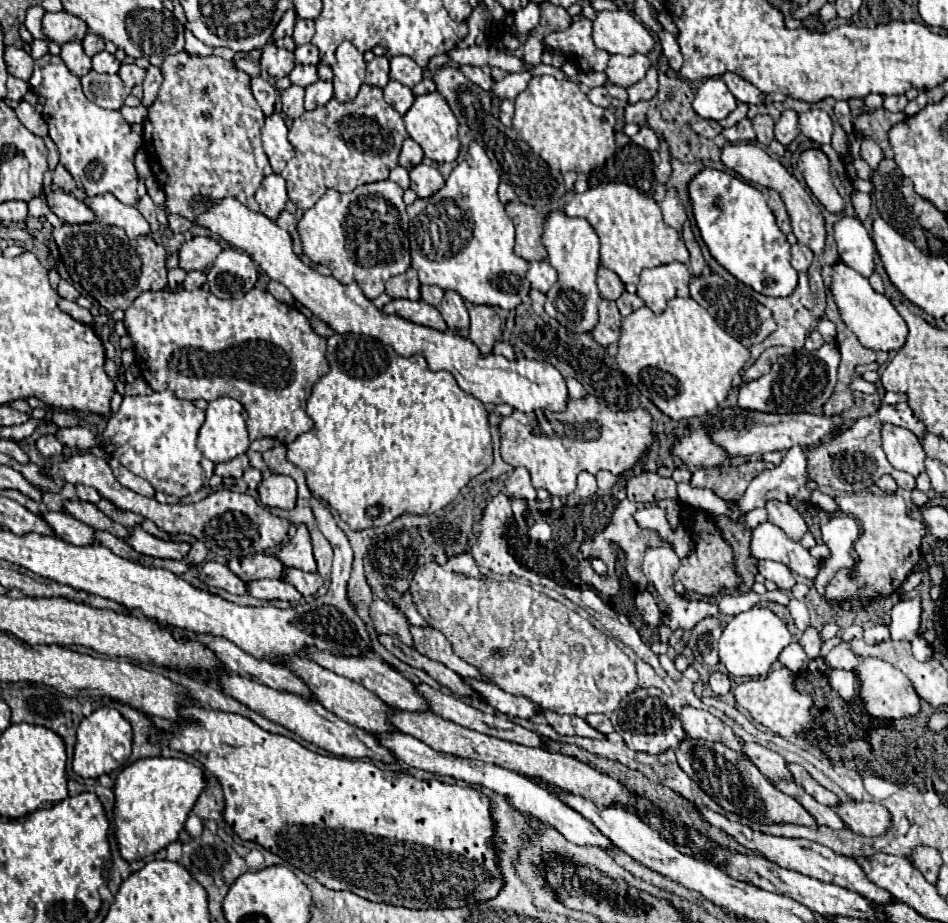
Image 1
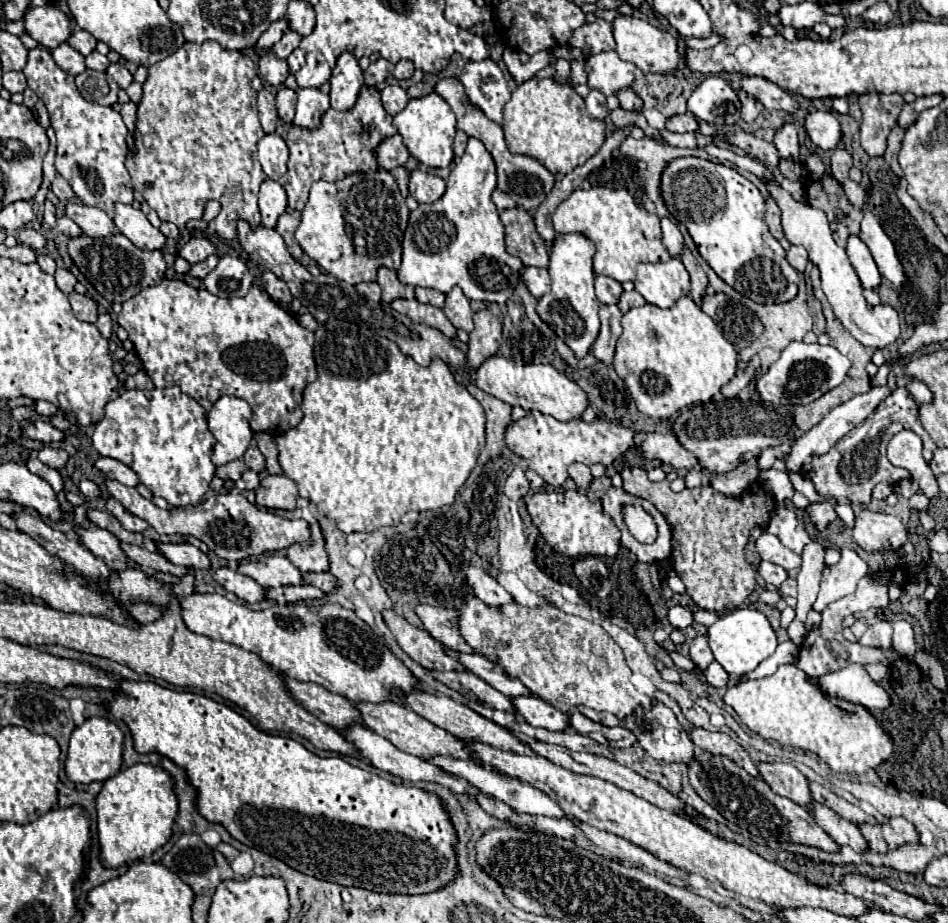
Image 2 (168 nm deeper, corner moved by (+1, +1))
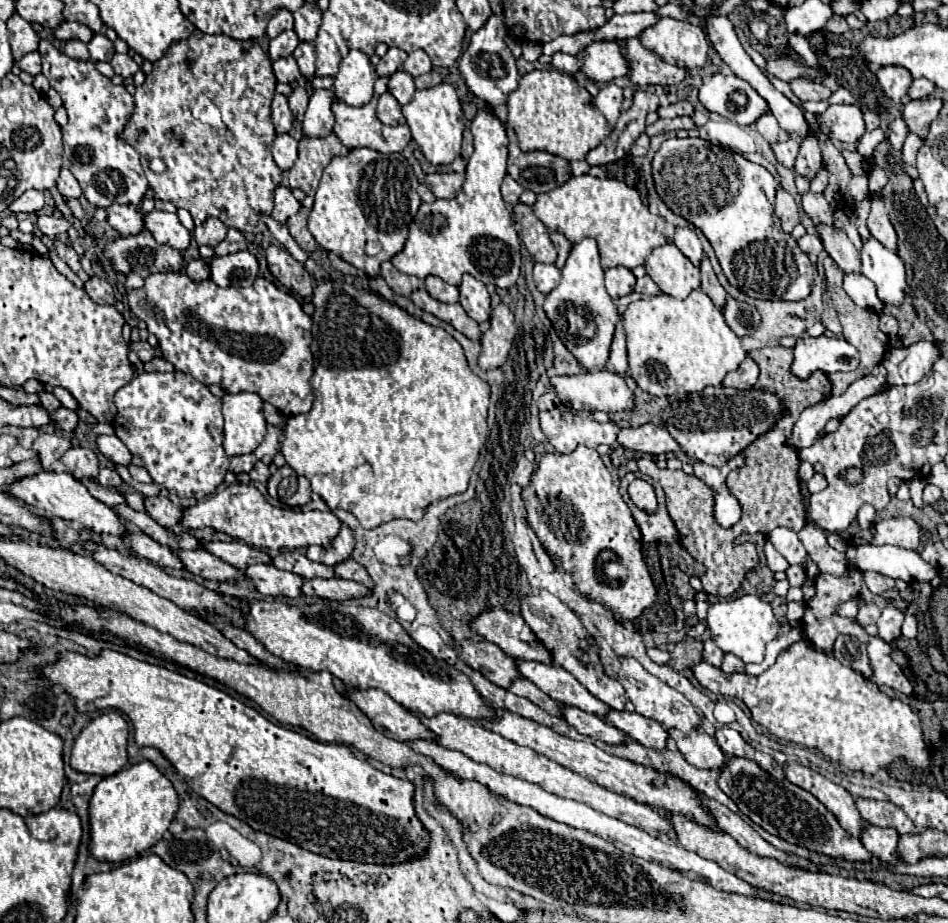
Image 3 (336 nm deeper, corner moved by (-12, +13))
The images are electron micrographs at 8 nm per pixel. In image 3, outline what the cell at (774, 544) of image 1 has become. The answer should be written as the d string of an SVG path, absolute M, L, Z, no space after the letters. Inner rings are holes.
M775 527L771 533L769 533L769 541L773 543L773 547L791 563L791 565L799 565L803 567L805 565L805 557L807 557L807 551L803 549L799 537L795 531L787 529L787 527Z

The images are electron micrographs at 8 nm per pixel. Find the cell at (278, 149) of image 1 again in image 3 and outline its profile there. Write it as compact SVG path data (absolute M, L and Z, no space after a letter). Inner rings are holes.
M277 135L273 143L273 159L279 165L279 169L291 169L297 161L297 141L291 135Z

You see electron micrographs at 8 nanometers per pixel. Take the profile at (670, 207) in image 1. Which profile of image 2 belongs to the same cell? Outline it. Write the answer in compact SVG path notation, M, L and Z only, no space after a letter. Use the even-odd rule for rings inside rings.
M662 217L662 241L664 241L664 247L670 251L672 257L682 253L684 239L682 239L682 233L680 233L674 217Z

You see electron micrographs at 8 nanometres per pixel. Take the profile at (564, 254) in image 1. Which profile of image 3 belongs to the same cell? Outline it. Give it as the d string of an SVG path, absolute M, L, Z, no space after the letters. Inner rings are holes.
M583 239L573 245L571 255L561 269L561 283L547 295L543 311L553 323L559 339L585 371L605 369L615 325L619 323L619 311L605 291L603 269L599 265L599 249L595 239Z

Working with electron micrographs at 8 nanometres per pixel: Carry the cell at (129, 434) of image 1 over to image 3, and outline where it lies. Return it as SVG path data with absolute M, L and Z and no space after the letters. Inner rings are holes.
M141 373L115 393L117 417L115 435L127 449L141 457L151 479L177 497L203 501L229 471L229 457L223 451L221 399L195 377L173 373Z

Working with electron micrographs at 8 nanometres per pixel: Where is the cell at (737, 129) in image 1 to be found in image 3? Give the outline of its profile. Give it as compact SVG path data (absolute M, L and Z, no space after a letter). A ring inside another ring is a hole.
M789 138L785 143L777 143L775 147L773 147L773 151L775 151L775 157L777 157L777 161L783 165L783 167L793 167L793 163L795 163L795 159L797 159L799 152L800 143L795 138Z

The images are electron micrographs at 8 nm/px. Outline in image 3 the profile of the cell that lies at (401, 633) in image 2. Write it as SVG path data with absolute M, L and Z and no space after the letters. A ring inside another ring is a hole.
M463 641L463 643L455 643L455 647L459 647L461 659L469 667L481 671L489 681L493 681L503 689L509 689L509 683L521 677L515 659L509 657L505 651L501 651L495 643Z

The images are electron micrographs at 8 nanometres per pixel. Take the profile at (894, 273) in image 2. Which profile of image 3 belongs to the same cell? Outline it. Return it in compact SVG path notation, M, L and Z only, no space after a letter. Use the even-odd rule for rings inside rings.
M881 197L871 199L871 211L867 217L867 227L879 243L883 243L889 251L897 251L897 235L895 235L891 221L889 221L889 215L885 211Z

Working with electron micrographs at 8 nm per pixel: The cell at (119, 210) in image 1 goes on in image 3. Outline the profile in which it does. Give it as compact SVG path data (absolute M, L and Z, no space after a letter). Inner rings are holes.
M153 211L145 215L145 227L153 233L157 243L167 243L179 251L185 251L191 241L191 233L181 225L175 213Z

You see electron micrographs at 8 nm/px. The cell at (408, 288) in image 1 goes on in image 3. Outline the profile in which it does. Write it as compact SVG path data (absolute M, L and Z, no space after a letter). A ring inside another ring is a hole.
M391 261L381 263L381 273L379 273L379 275L387 281L387 285L389 285L397 295L403 295L403 297L409 297L415 289L423 289L423 279L413 277L413 275L405 275L405 273L397 271Z

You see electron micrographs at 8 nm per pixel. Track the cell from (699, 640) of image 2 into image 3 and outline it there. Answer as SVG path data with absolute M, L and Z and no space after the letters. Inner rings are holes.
M707 639L705 641L705 647L703 647L703 661L707 661L709 665L713 665L713 667L721 667L721 663L723 663L723 651L715 645L715 641L713 639Z

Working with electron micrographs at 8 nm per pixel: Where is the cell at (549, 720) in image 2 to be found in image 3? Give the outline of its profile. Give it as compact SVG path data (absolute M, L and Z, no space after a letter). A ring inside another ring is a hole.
M565 705L563 707L563 717L571 727L575 727L579 733L583 733L583 735L587 735L595 741L603 741L607 745L621 745L621 743L627 741L623 731L619 731L617 727L605 723L601 717L585 713L577 707Z

